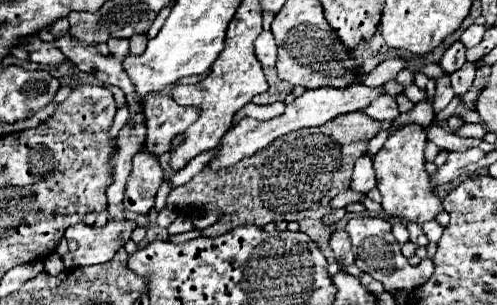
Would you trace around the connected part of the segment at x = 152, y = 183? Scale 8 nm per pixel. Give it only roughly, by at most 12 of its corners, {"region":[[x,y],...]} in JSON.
{"region":[[136,153],[130,177],[138,177],[138,213],[154,207],[164,181],[158,157]]}

